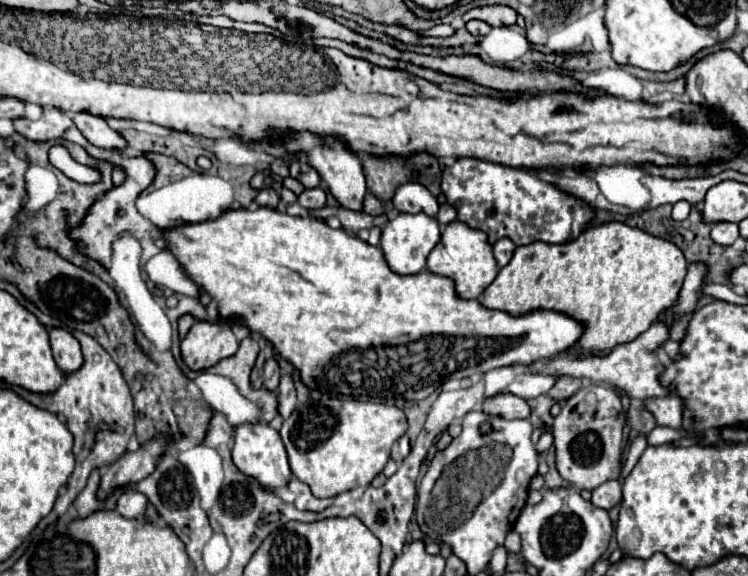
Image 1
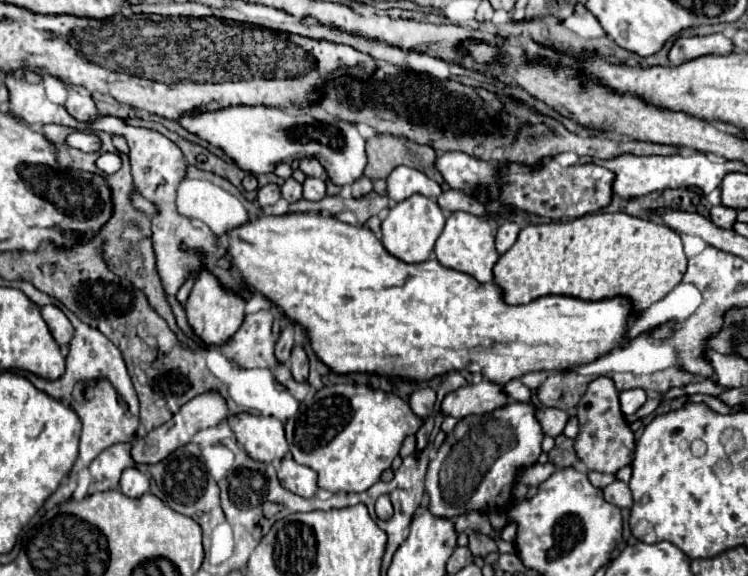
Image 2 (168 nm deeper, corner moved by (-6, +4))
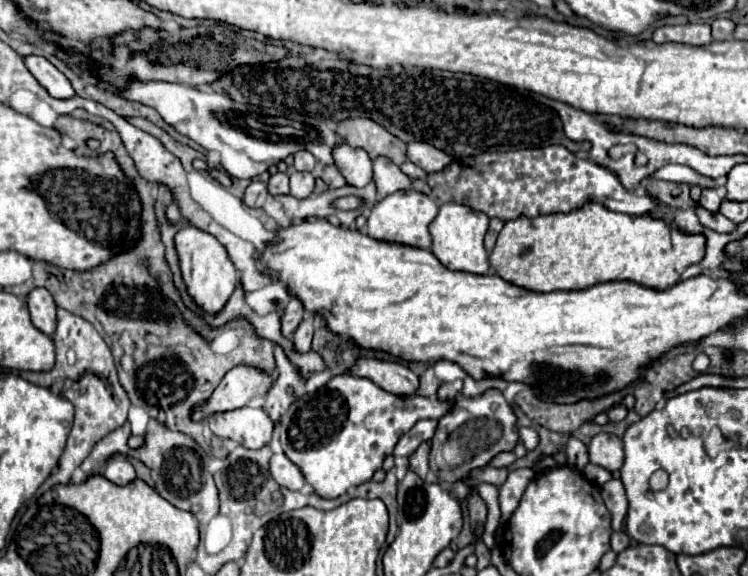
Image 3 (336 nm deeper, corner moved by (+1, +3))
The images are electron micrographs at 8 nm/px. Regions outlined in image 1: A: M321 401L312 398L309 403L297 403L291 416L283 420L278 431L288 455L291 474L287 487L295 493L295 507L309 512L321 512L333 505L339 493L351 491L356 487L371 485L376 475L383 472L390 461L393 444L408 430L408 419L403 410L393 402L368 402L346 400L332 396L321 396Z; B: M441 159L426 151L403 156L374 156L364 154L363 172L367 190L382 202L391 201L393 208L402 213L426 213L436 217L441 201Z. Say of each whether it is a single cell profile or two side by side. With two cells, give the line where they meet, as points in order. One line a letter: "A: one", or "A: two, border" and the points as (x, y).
A: two, border (292, 476), (294, 475), (302, 480), (315, 496), (333, 498)
B: two, border (438, 197), (433, 195), (419, 182), (410, 181), (403, 182), (392, 193), (391, 200)

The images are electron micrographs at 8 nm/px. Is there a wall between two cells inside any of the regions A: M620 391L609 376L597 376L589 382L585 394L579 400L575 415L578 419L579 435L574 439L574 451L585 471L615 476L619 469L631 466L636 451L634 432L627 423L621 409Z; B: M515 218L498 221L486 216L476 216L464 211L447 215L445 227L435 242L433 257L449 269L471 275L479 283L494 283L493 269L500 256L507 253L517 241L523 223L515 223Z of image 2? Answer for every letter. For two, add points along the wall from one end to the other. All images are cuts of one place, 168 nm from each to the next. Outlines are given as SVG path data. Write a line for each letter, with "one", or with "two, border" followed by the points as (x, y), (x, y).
A: one
B: two, border (500, 221), (494, 238), (494, 245), (499, 256)

